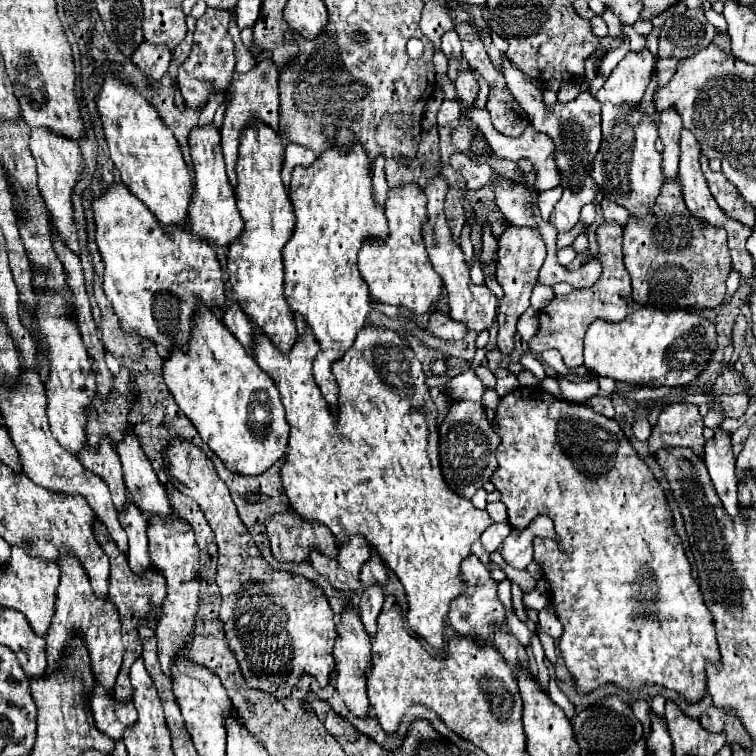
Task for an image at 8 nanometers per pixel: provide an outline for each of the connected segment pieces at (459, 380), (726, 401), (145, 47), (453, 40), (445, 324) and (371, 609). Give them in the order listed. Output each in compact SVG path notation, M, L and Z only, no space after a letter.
M465 371L457 377L451 379L451 383L447 385L447 393L453 401L461 401L461 399L467 399L467 401L475 401L475 403L481 403L481 395L483 395L485 387L481 383L481 379L473 373L473 371Z
M739 393L739 395L723 395L723 407L727 417L739 419L741 415L745 415L747 407L749 407L749 397L747 393Z
M143 41L131 55L131 61L151 79L163 77L163 73L169 67L171 61L171 49L163 45L155 45L149 41Z
M455 31L443 33L443 37L441 37L441 49L443 49L443 53L447 57L459 59L461 57L461 39L459 39L459 35Z
M437 307L431 313L427 331L435 333L441 339L463 339L467 335L467 325L463 325L461 321L455 321L453 317L449 317L449 313L443 307Z
M371 585L371 587L367 587L361 593L361 599L359 599L359 615L361 615L361 621L365 625L365 631L371 637L375 635L377 615L379 615L379 611L383 607L383 601L385 601L385 593L383 593L383 587L381 585Z

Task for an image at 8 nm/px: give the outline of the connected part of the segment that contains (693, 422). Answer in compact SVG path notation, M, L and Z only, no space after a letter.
M667 405L649 437L649 451L655 455L655 449L661 445L689 445L695 453L701 455L705 445L703 427L703 417L699 415L697 405Z

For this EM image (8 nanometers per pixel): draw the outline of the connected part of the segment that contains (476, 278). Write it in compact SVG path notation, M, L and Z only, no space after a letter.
M475 261L475 263L471 265L471 281L477 283L477 285L485 285L485 279L487 279L487 275L485 275L485 265L482 265L481 261Z

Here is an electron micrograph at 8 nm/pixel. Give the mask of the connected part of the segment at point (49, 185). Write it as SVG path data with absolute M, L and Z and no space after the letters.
M35 127L31 129L31 139L29 139L29 147L31 153L37 161L37 173L39 173L39 191L41 197L47 203L47 209L53 217L55 227L59 229L59 235L65 237L67 245L71 245L71 249L75 253L79 253L79 243L77 243L77 229L73 223L73 205L71 205L71 193L73 193L73 185L79 179L81 167L83 167L83 157L79 151L77 141L53 133L49 127Z

